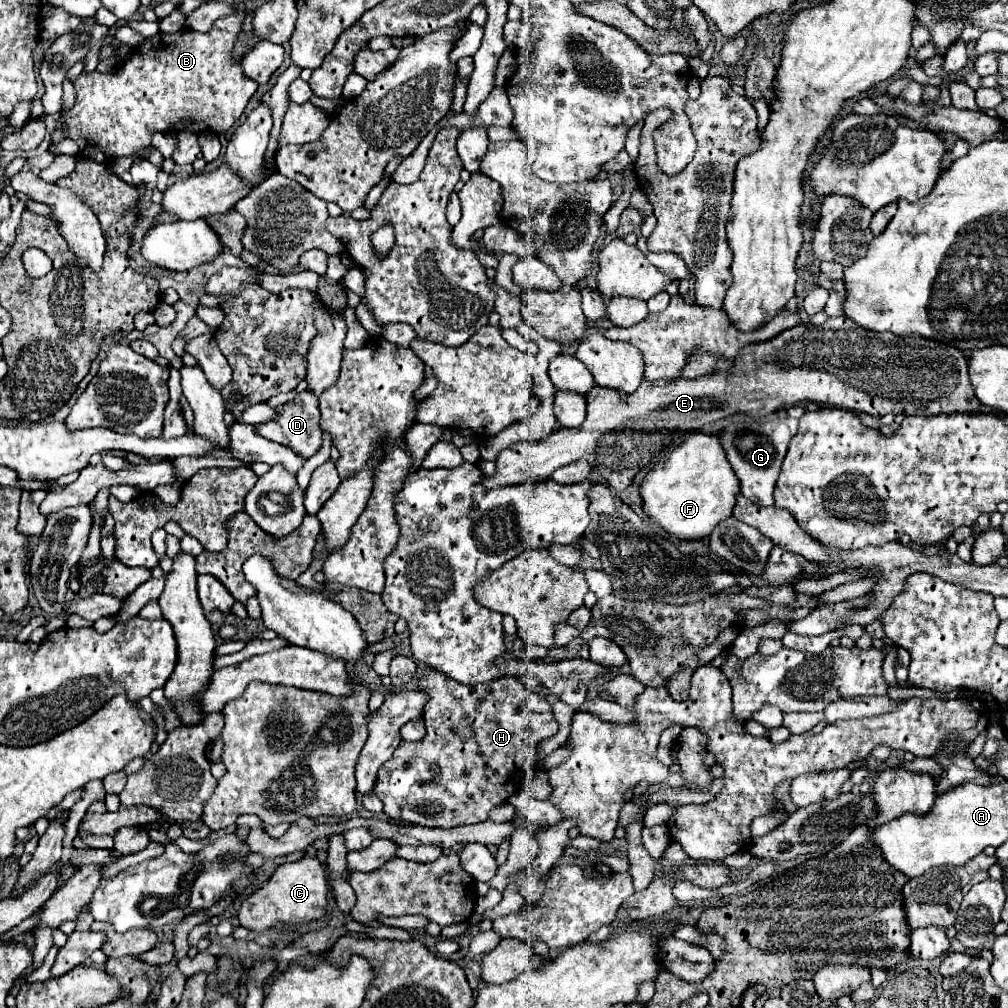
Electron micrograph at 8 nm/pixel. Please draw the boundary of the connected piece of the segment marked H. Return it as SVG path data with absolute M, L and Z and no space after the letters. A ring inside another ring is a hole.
M429 669L419 679L419 689L429 697L423 709L427 735L417 743L403 741L393 757L379 769L375 795L383 801L385 815L411 825L441 829L487 821L491 809L507 803L511 795L525 787L535 773L539 743L559 731L551 705L537 693L525 689L519 679L495 679L493 683L465 687L447 675ZM433 765L439 767L439 775L433 775Z

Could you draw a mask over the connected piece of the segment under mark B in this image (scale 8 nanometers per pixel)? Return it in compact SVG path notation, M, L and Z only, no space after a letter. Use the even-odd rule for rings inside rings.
M237 7L237 13L221 17L213 23L211 31L197 33L191 29L177 31L173 35L157 33L151 39L145 39L129 59L121 61L109 73L81 73L75 81L77 101L73 109L67 113L67 137L79 145L81 157L91 157L99 163L111 163L115 157L133 155L143 147L149 147L151 137L159 131L163 133L179 133L183 129L191 129L195 133L229 131L243 109L247 107L251 95L257 91L257 83L247 79L241 71L241 65L235 65L231 59L233 43L241 33L245 19L245 7Z

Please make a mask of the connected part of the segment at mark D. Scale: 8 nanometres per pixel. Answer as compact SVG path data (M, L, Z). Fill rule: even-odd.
M303 391L299 393L291 403L285 403L281 407L277 407L277 417L275 421L269 421L269 423L263 423L257 427L257 431L269 439L269 441L275 441L275 443L281 443L285 447L289 447L293 453L301 455L303 459L309 459L313 457L321 445L323 445L323 431L319 427L319 399L311 393L311 391Z

